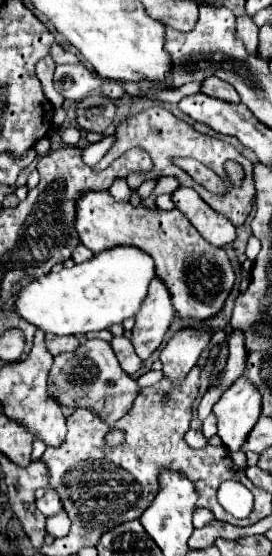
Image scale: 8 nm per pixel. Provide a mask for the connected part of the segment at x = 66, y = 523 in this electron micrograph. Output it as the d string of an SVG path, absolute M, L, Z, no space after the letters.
M62 509L58 515L46 517L46 529L54 535L54 537L62 537L70 531L70 519L66 515L66 511Z

